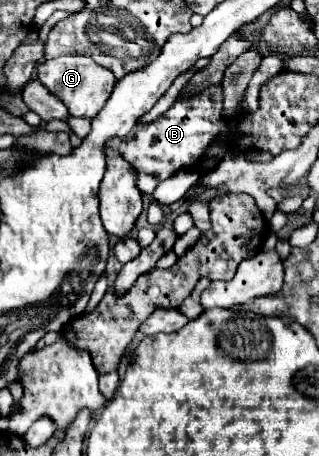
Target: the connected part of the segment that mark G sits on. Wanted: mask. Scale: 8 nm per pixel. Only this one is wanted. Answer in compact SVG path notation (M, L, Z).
M68 54L54 60L42 60L38 64L38 80L66 104L72 116L84 116L90 120L102 110L116 82L114 74L108 68L96 64L88 54Z

